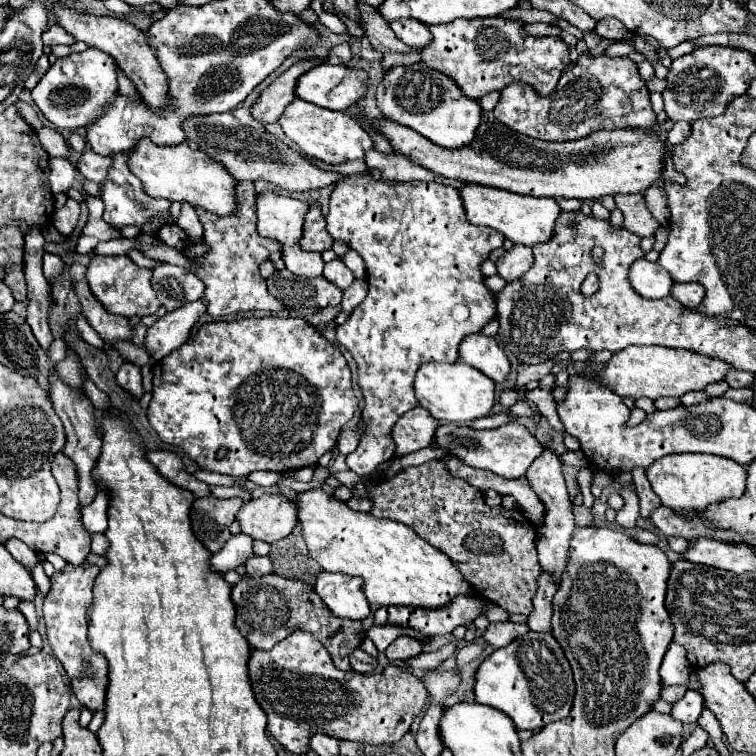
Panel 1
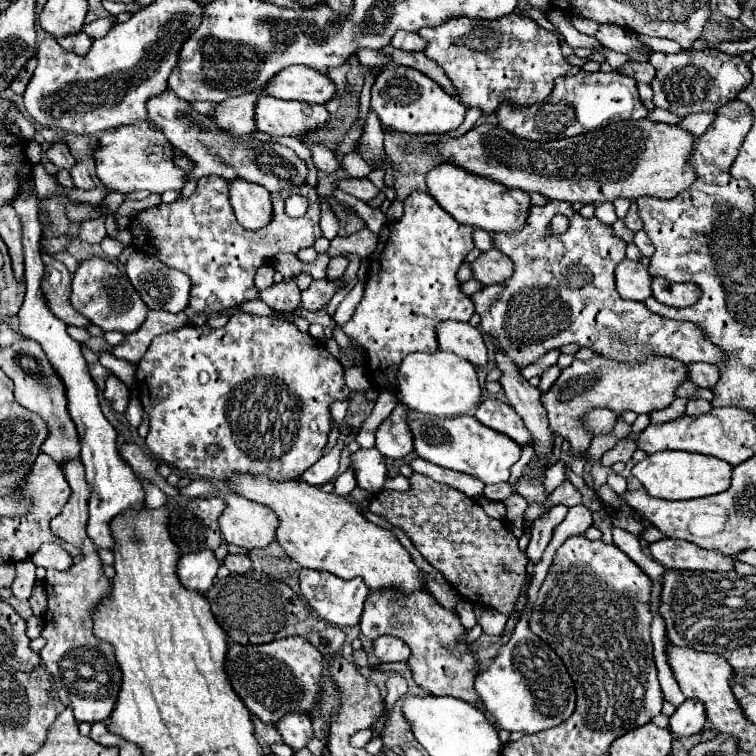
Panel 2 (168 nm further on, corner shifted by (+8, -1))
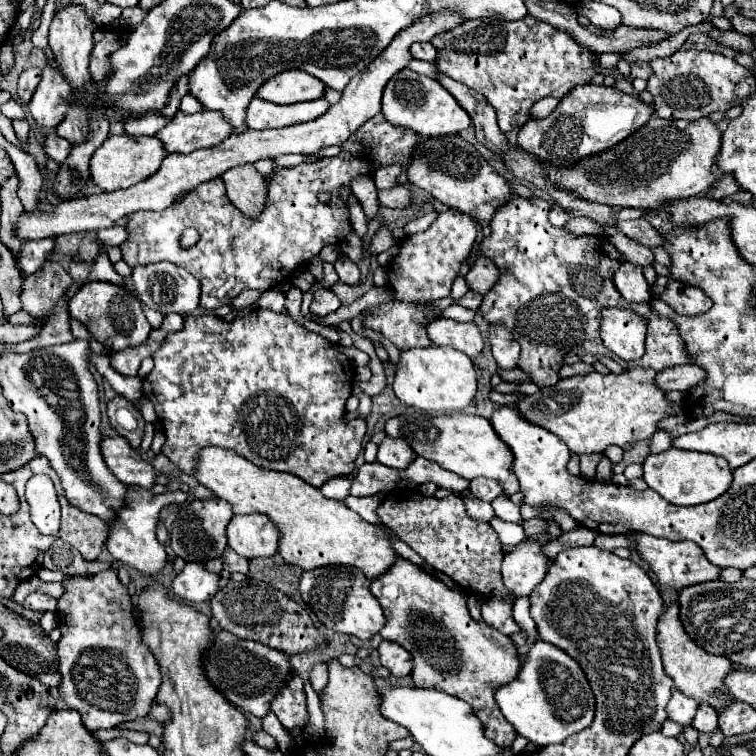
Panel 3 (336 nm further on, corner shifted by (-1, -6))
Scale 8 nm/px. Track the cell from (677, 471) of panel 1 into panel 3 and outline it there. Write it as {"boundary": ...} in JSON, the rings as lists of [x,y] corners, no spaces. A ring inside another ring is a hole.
{"boundary":[[[670,446],[668,450],[660,454],[650,454],[644,460],[644,480],[670,504],[694,506],[722,496],[732,484],[732,470],[728,468],[728,462],[720,456],[700,454],[700,452],[690,452]]]}

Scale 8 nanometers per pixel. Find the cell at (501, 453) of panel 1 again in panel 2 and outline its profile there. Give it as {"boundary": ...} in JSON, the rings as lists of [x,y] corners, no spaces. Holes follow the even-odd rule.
{"boundary":[[[413,415],[409,419],[409,427],[415,439],[415,451],[421,459],[431,461],[439,467],[447,467],[453,471],[461,471],[481,479],[483,483],[503,483],[511,475],[511,467],[521,457],[521,447],[513,443],[507,435],[501,435],[485,425],[481,425],[475,417],[431,417],[431,415]]]}

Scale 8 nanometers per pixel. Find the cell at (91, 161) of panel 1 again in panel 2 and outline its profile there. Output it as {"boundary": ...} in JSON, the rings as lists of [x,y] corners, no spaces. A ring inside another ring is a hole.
{"boundary":[[[63,141],[53,143],[51,149],[47,151],[47,157],[53,161],[53,165],[55,165],[57,169],[67,169],[67,171],[71,171],[71,169],[73,169],[73,163],[77,163],[75,157],[71,155],[71,151],[69,151],[69,145],[63,143]]]}

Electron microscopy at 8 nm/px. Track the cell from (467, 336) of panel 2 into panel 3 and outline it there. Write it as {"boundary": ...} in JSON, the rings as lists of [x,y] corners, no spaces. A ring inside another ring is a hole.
{"boundary":[[[438,318],[426,324],[428,336],[436,346],[454,346],[466,352],[470,358],[478,356],[484,348],[484,340],[474,322],[456,322],[450,318]]]}

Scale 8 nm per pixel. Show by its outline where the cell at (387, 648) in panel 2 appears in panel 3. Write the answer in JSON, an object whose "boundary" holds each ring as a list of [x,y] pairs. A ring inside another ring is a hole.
{"boundary":[[[382,640],[382,644],[378,646],[378,654],[380,654],[380,664],[386,666],[392,672],[392,676],[404,678],[404,676],[410,674],[410,670],[412,670],[412,658],[396,642]]]}

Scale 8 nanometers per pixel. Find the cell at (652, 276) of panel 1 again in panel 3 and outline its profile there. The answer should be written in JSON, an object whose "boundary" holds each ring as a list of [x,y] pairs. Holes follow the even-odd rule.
{"boundary":[[[630,262],[620,264],[620,268],[612,274],[612,282],[628,302],[648,302],[650,300],[650,288],[644,280],[642,268]]]}

